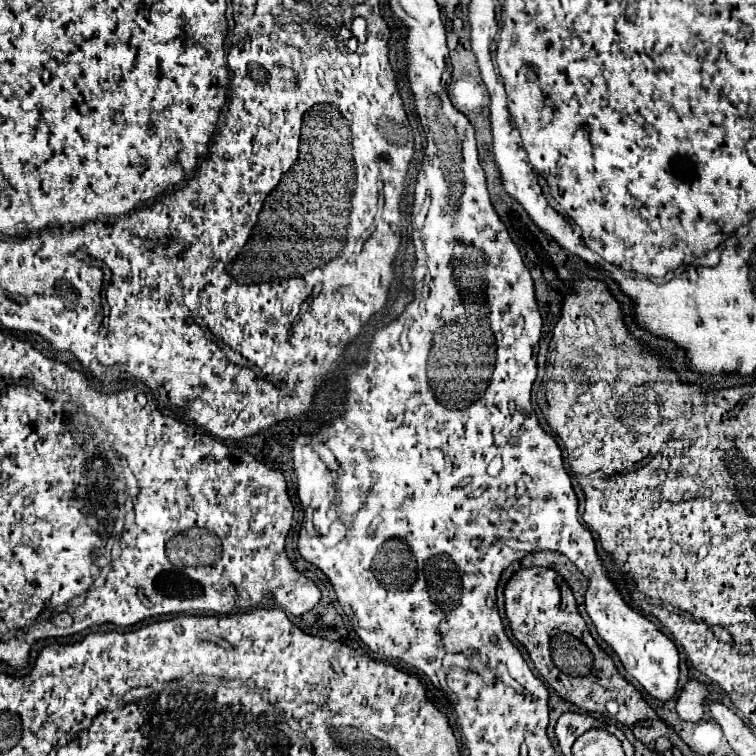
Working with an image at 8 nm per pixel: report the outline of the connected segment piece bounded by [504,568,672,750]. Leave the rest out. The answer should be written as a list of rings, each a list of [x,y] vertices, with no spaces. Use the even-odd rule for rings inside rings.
[[[524,568],[518,570],[510,582],[506,584],[504,590],[506,596],[506,616],[510,622],[510,630],[514,634],[514,638],[528,650],[528,656],[532,658],[538,674],[568,702],[576,704],[580,710],[590,712],[590,714],[604,714],[606,712],[606,702],[608,700],[616,700],[620,704],[620,712],[616,714],[616,720],[620,724],[624,724],[626,728],[630,728],[634,732],[634,736],[646,744],[650,750],[654,750],[654,742],[660,736],[672,736],[672,730],[668,728],[668,724],[664,720],[660,720],[660,716],[654,712],[654,708],[642,698],[642,694],[636,690],[636,686],[632,686],[624,676],[620,676],[618,668],[614,666],[612,658],[596,644],[596,640],[592,638],[584,618],[578,612],[576,600],[572,596],[572,590],[568,588],[566,580],[552,568]]]

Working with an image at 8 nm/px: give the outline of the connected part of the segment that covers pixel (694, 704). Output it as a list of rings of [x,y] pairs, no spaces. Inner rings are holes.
[[[688,680],[676,698],[676,712],[682,720],[688,722],[700,722],[706,712],[706,700],[710,696],[710,690],[700,680]]]

